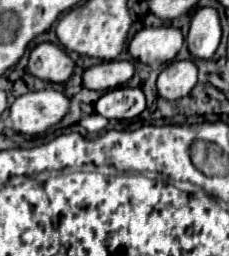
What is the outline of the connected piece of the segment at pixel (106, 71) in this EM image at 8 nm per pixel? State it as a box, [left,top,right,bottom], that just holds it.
[82,61,134,93]

